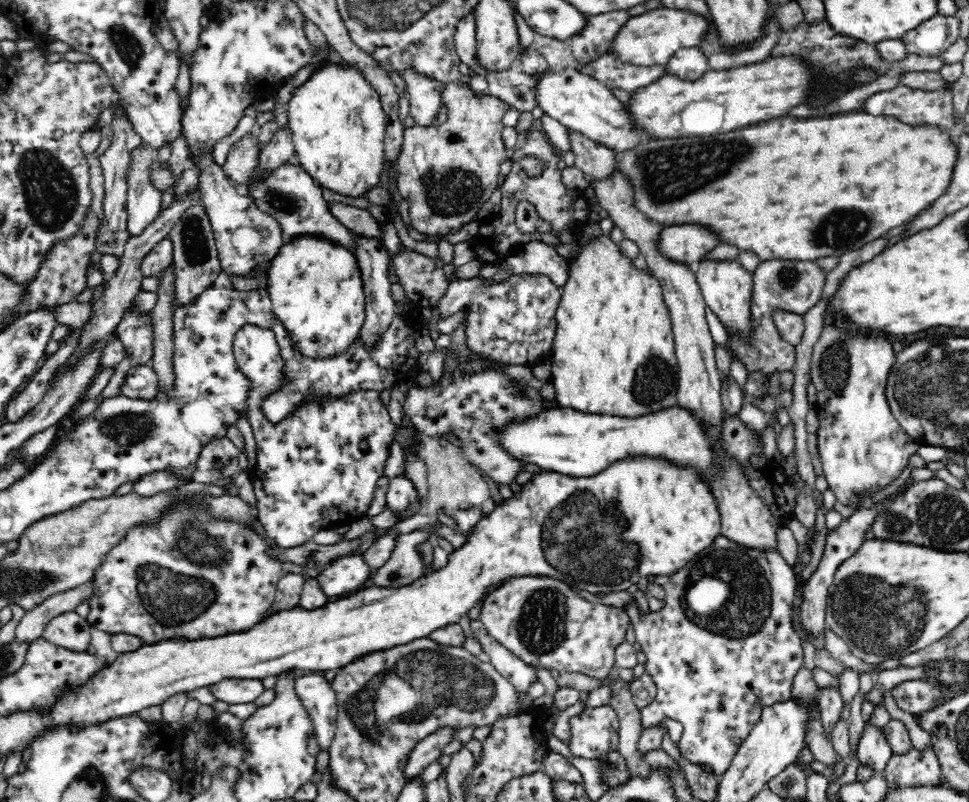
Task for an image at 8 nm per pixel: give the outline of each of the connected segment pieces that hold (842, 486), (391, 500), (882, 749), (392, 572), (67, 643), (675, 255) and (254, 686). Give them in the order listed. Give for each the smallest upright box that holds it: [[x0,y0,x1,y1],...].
[[811,324,921,512],[385,473,416,523],[857,726,892,776],[372,530,431,588],[42,611,91,652],[658,226,719,268],[210,679,265,704]]

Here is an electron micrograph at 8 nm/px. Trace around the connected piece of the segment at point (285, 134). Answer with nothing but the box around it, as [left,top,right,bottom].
[259,124,294,173]

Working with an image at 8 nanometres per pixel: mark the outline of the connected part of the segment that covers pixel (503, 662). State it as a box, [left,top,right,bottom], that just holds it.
[471,618,538,694]

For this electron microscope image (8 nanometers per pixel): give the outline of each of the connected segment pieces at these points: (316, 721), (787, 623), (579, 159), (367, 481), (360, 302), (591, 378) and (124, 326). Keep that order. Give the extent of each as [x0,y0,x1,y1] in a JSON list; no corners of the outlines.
[[295,671,337,751],[622,534,804,777],[570,131,618,184],[233,325,395,548],[263,236,366,357],[548,235,679,418],[116,308,152,364]]

